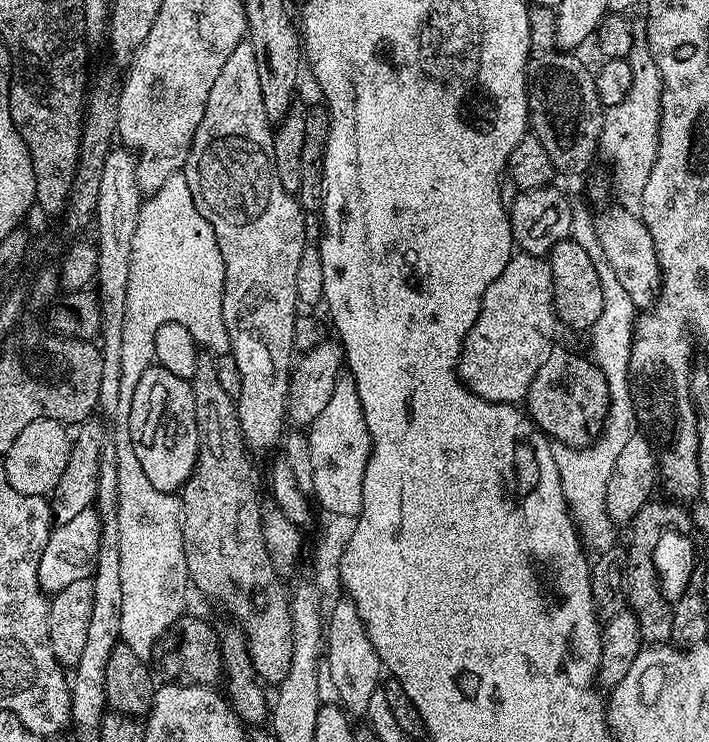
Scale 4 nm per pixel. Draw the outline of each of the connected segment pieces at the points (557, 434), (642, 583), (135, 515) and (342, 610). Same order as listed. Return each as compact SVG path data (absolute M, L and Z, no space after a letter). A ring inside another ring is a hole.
M553 347L552 353L542 362L538 374L534 374L534 382L530 382L530 390L526 397L527 415L532 417L533 424L551 438L557 444L565 444L571 448L587 448L602 428L599 423L608 418L608 380L604 377L604 371L600 369L587 355L579 356L568 348Z
M653 499L644 504L642 510L630 521L632 533L626 541L626 562L624 568L624 599L627 607L636 616L640 627L640 639L648 646L664 646L671 641L671 622L673 605L663 597L659 588L658 574L654 568L654 548L658 538L669 529L684 530L688 527L687 507L667 499ZM665 500L665 501L664 501ZM668 503L668 504L667 504Z
M178 171L170 178L166 178L166 182L160 189L151 197L152 205L147 205L146 216L152 219L152 225L148 228L148 265L144 268L144 280L134 278L128 283L128 305L126 306L126 318L124 319L124 361L122 362L121 372L121 390L119 391L118 402L120 405L110 418L112 430L110 426L110 441L116 450L116 467L118 473L118 551L120 553L120 583L122 591L122 605L120 615L120 639L123 644L128 645L134 654L139 657L149 659L155 651L156 644L169 629L172 624L180 616L185 613L186 606L186 590L190 581L188 579L188 571L186 570L186 558L184 547L182 546L182 504L177 493L168 493L162 490L157 490L150 483L150 478L147 478L143 473L142 465L139 464L138 454L134 451L133 438L130 437L130 406L134 398L134 390L136 384L142 378L142 374L150 367L150 345L155 338L155 332L160 326L165 326L166 323L177 323L179 326L184 326L186 330L193 335L197 345L201 349L207 350L212 354L224 354L230 349L230 334L226 334L226 322L222 318L222 298L224 297L224 263L222 262L222 254L218 250L218 238L214 238L214 230L210 226L210 222L206 222L206 218L202 218L202 214L198 214L198 206L194 206L194 198L190 194L190 186L186 182L183 171Z
M341 598L326 616L324 629L326 645L326 676L332 679L335 699L349 717L363 717L370 706L370 698L382 684L382 665L353 600ZM328 656L328 664L327 664Z

